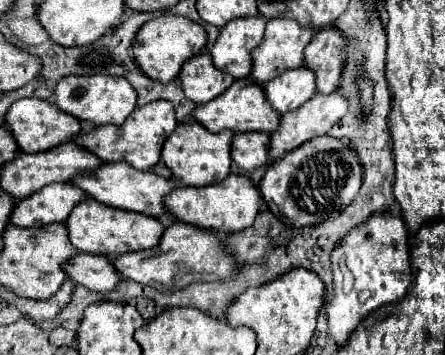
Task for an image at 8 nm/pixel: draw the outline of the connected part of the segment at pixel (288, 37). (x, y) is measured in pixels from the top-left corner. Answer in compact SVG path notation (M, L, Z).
M284 17L270 19L268 25L266 25L262 43L252 51L252 73L250 73L250 77L256 83L264 85L266 81L274 79L276 75L284 73L286 69L302 67L302 63L304 63L304 47L310 43L314 33L316 33L314 29L300 27L294 19L284 19Z

